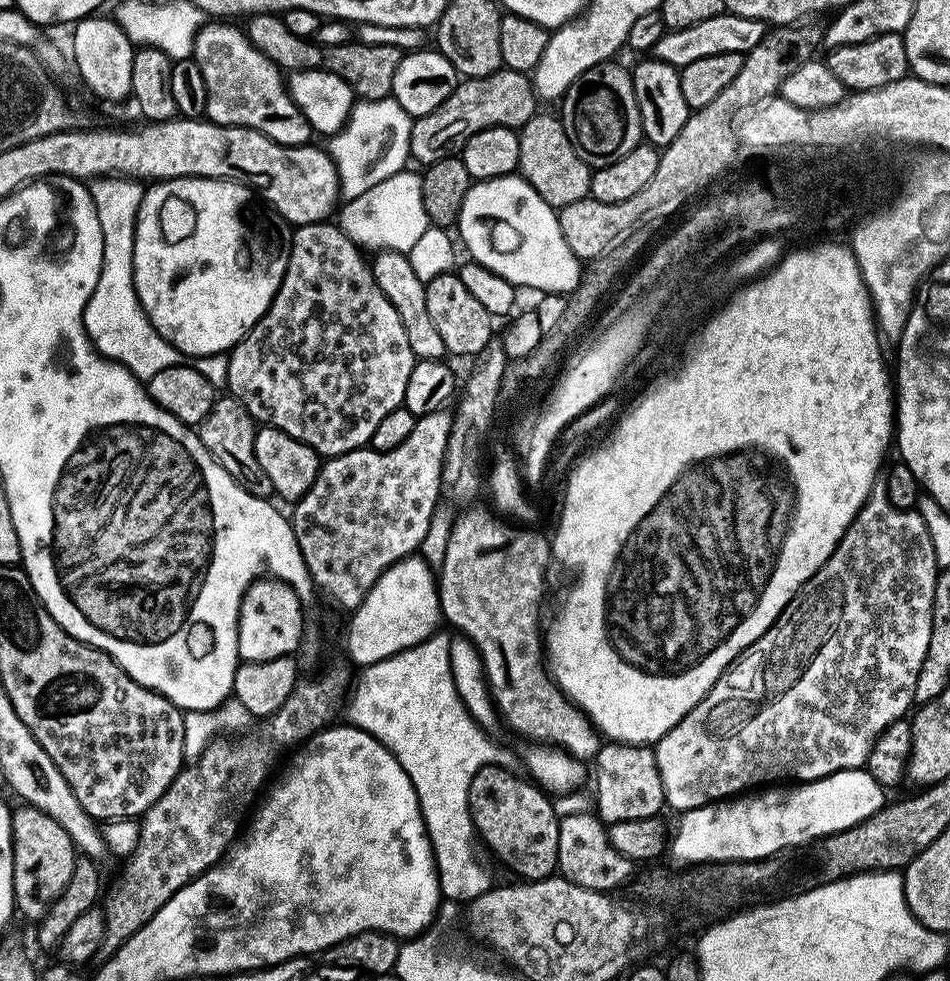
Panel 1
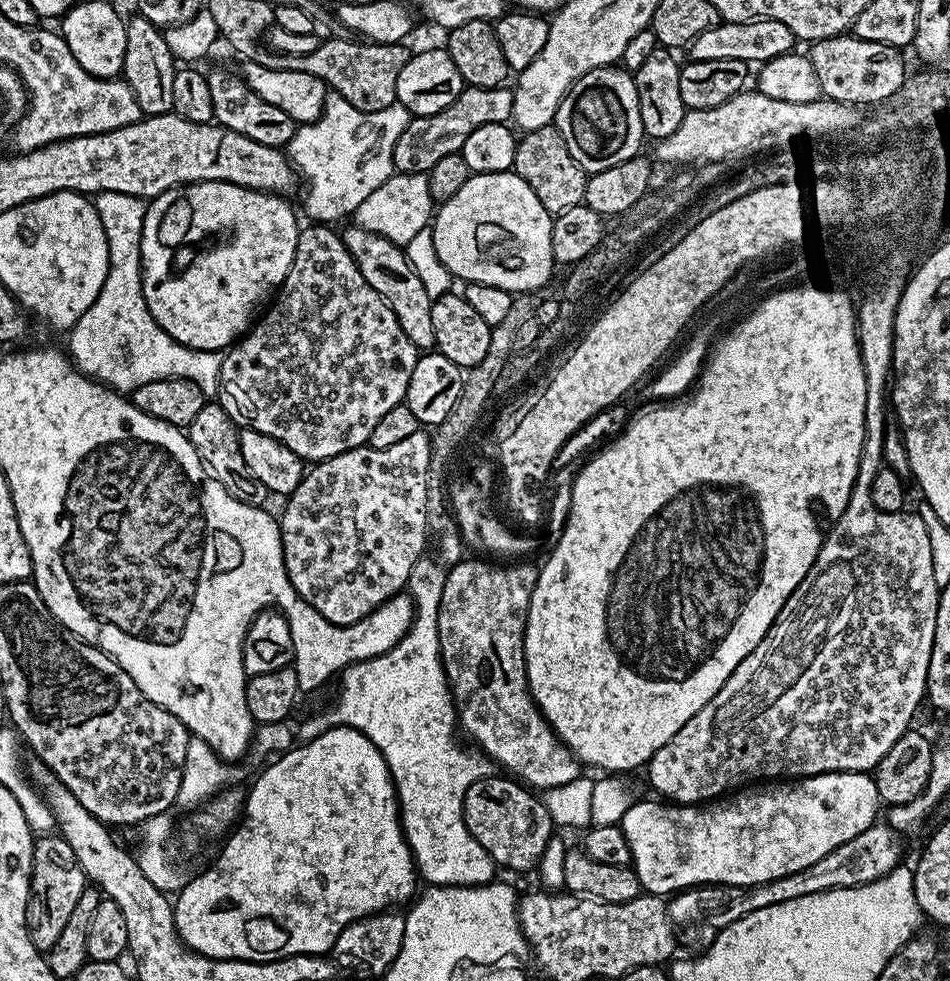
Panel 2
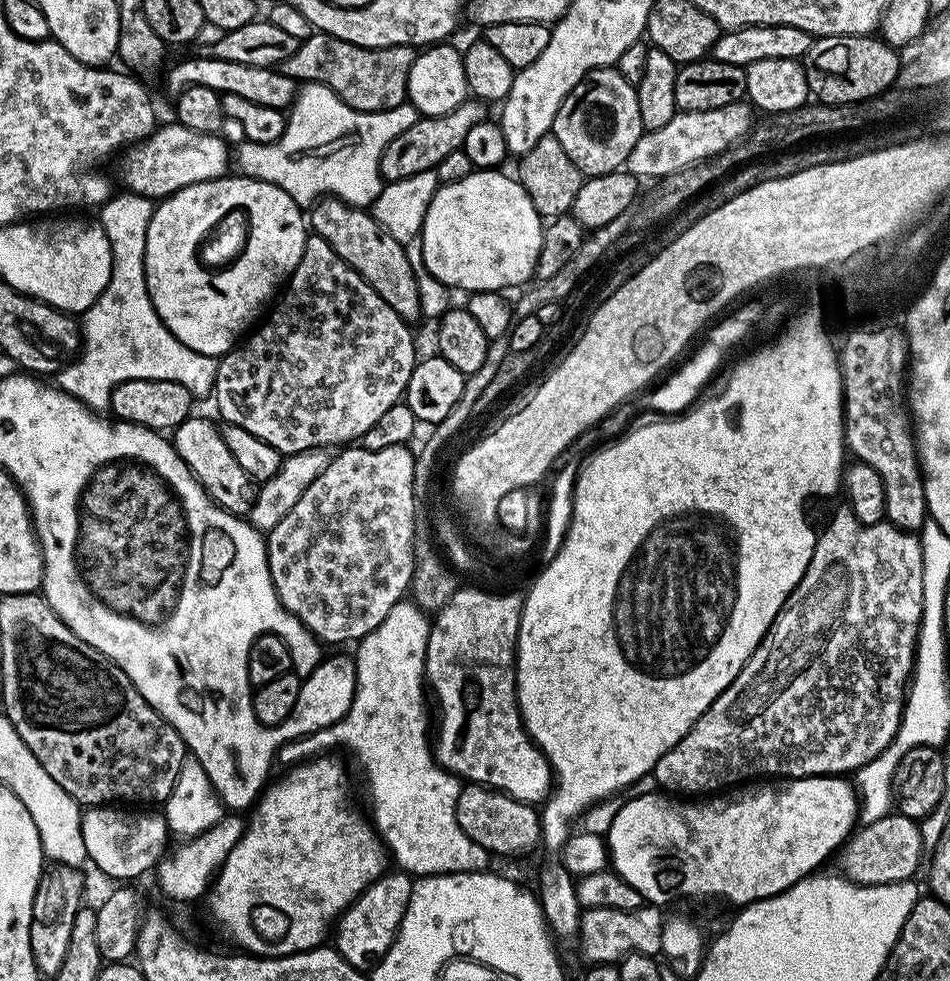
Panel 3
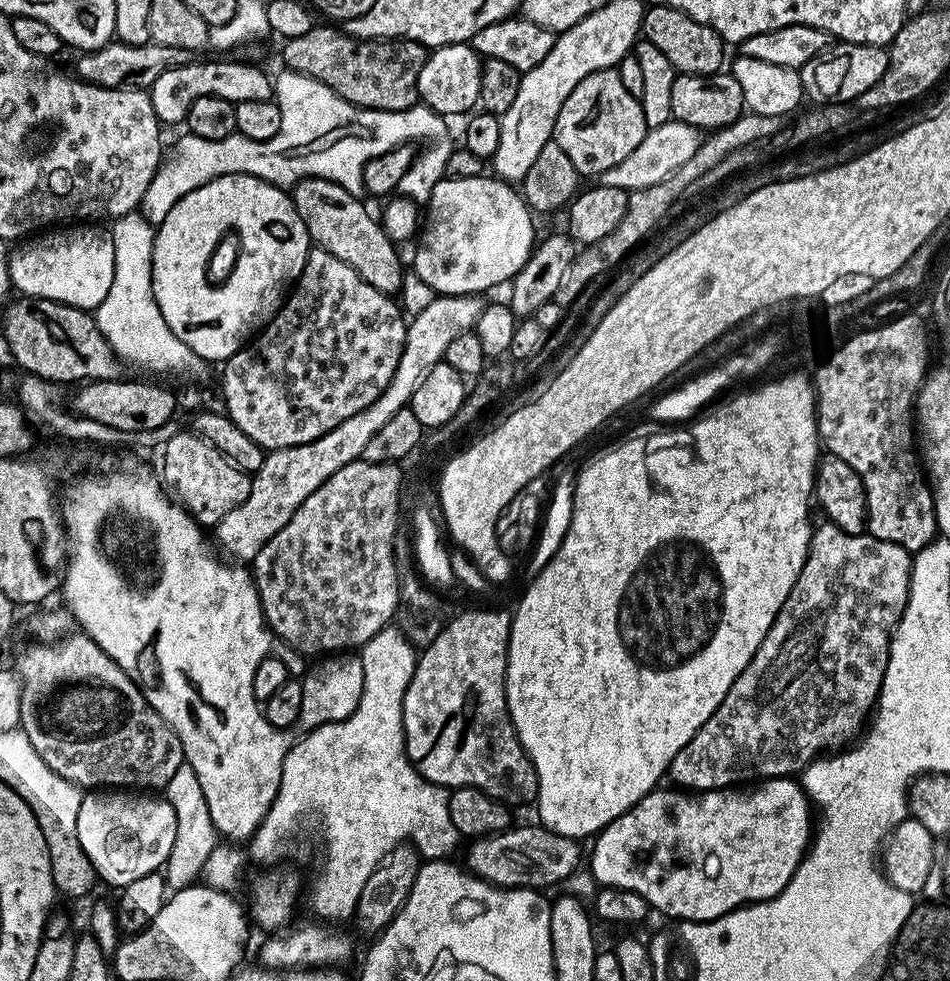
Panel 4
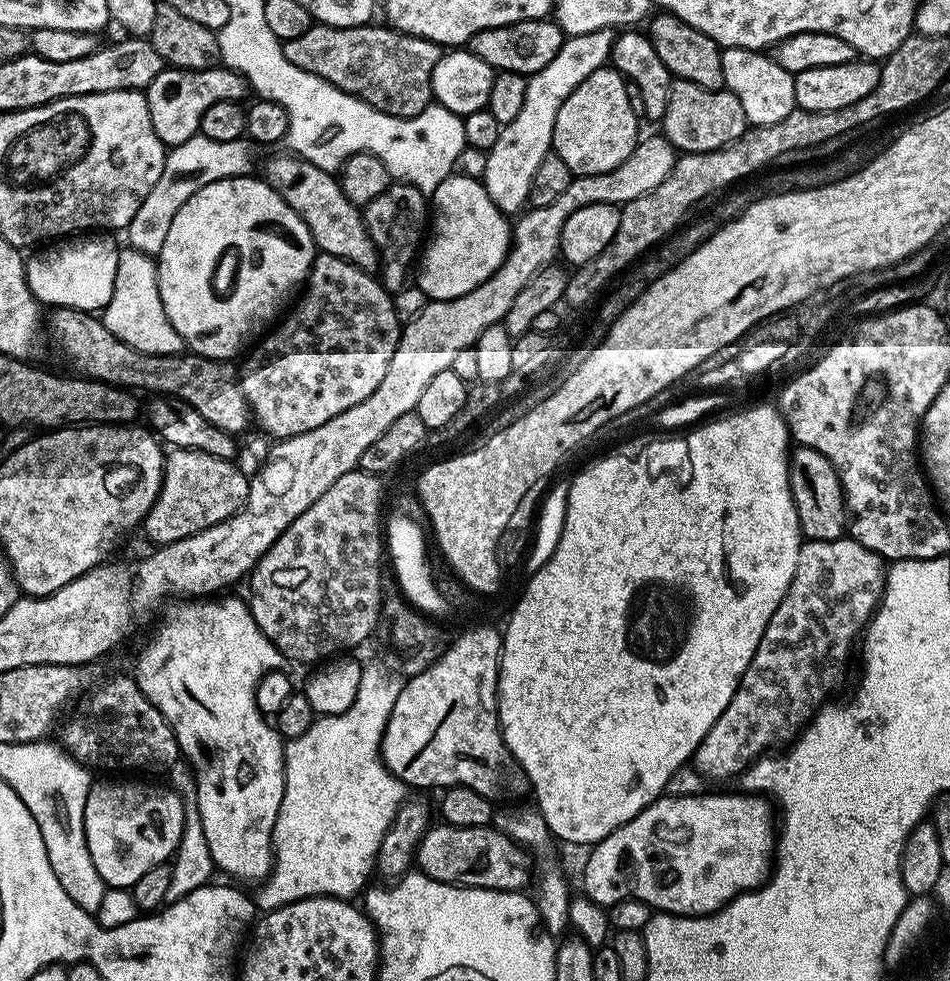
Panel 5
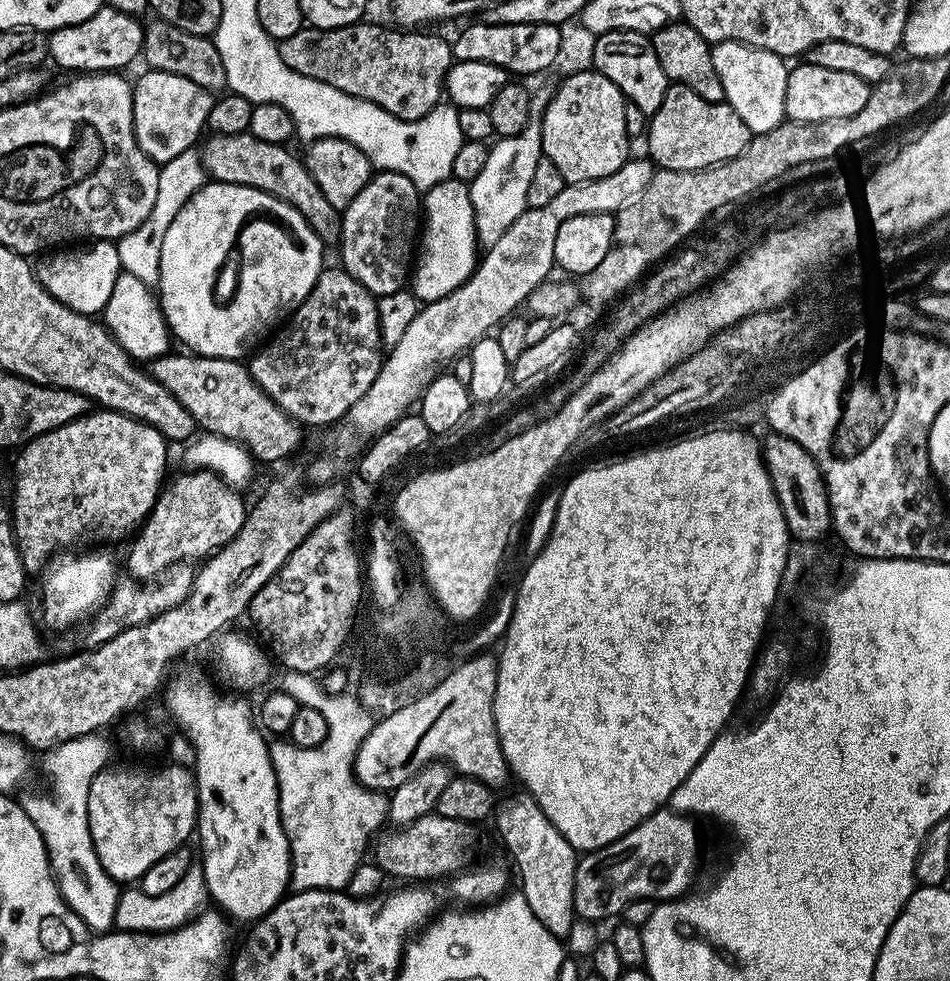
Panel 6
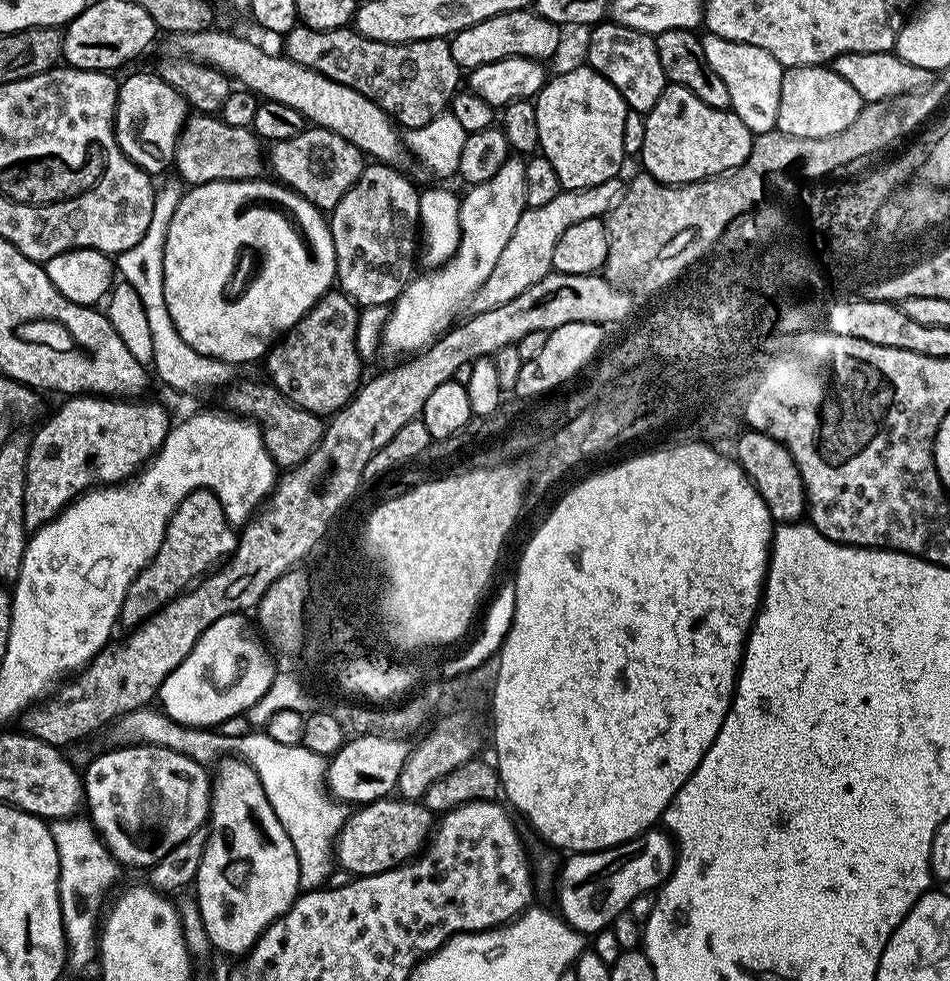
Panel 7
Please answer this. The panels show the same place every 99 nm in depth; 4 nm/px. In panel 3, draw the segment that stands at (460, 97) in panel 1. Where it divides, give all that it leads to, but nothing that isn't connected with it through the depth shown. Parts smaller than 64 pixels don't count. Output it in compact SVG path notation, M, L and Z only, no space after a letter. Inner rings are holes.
M469 98L459 104L450 114L441 116L420 116L386 150L382 150L380 159L380 179L389 182L398 179L410 178L414 174L431 172L436 169L438 162L446 158L446 154L454 154L454 150L464 147L466 134L470 134L473 126L486 119L485 105L475 98Z

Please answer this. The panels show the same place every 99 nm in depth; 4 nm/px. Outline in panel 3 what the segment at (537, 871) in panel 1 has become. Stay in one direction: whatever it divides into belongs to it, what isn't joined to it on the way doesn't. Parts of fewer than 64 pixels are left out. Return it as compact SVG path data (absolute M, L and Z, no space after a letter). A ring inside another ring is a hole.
M465 783L460 789L458 806L454 810L458 814L458 826L462 826L465 834L493 857L520 856L541 843L540 812L533 805L515 800L497 788Z

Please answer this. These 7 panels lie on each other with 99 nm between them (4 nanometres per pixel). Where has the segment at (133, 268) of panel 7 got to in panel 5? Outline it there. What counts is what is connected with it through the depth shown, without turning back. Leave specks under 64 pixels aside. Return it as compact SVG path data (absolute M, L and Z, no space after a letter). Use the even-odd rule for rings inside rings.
M199 134L191 136L181 144L171 145L164 158L162 174L158 182L154 182L154 190L146 194L142 206L138 206L138 214L130 218L126 229L128 240L132 243L129 245L149 258L159 257L162 242L166 242L166 230L170 230L170 222L174 214L178 214L180 207L191 196L198 194L202 186L210 186L210 182L218 182L231 176L249 175L253 171L251 150L253 151L243 139L214 142Z

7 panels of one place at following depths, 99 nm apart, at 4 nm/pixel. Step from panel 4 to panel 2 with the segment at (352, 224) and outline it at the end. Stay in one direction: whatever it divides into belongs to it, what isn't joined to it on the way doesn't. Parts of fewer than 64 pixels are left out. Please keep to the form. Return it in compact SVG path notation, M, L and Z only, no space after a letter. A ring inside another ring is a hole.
M362 226L343 229L344 244L350 250L358 270L362 270L362 278L378 290L381 298L394 310L394 318L398 318L398 326L406 333L406 338L417 350L432 350L437 347L431 306L433 298L426 292L418 274L407 260L405 249L387 240L382 234L366 230Z

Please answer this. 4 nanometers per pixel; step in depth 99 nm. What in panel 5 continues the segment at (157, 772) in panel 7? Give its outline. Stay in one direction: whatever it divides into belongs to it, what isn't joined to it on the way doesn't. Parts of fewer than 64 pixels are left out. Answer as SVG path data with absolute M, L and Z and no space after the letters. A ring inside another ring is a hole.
M104 778L108 780L97 779L93 783L91 790L86 798L86 814L84 815L84 833L86 834L86 842L90 850L90 858L94 858L94 866L98 866L98 874L102 874L105 885L108 888L131 889L134 882L138 882L138 878L142 878L142 874L146 874L146 870L150 870L154 866L171 861L176 848L179 846L179 840L182 838L183 832L183 799L171 786L159 788L156 784L147 784L144 778Z

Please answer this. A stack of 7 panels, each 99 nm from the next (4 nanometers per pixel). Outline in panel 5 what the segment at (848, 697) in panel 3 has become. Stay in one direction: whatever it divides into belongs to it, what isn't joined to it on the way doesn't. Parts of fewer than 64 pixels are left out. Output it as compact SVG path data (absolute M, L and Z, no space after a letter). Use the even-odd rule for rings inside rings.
M854 539L804 540L801 543L798 566L790 590L786 590L786 598L782 598L778 610L774 610L774 618L770 618L762 642L758 642L758 650L746 674L742 674L734 698L730 698L730 706L722 710L718 722L710 726L710 734L706 734L698 746L694 767L701 777L709 776L712 780L739 777L748 765L755 764L761 756L781 746L791 744L804 731L804 725L829 699L828 691L839 682L840 671L844 668L843 656L851 650L855 640L857 643L881 604L885 579L884 557L874 554L874 550L866 550L866 546Z

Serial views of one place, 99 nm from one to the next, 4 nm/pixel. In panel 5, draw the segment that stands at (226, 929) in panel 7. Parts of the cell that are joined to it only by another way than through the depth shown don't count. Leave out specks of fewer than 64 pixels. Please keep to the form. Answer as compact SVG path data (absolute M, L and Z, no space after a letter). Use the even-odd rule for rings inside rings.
M224 596L219 598L192 598L187 602L176 602L172 609L164 616L164 621L160 624L160 629L148 640L148 645L140 652L140 657L136 660L136 672L134 679L136 685L142 690L142 694L155 708L160 711L168 720L169 726L174 730L176 740L180 743L180 750L183 759L191 765L196 777L197 788L197 808L201 815L202 829L206 834L206 843L210 848L210 857L213 858L215 867L226 875L233 876L236 880L257 880L263 881L274 867L274 849L272 846L272 831L274 822L278 818L278 810L282 806L282 794L284 793L284 745L275 727L260 713L256 705L256 687L258 682L267 672L288 672L290 662L262 634L262 630L254 622L252 609L248 607L243 599L236 596Z

